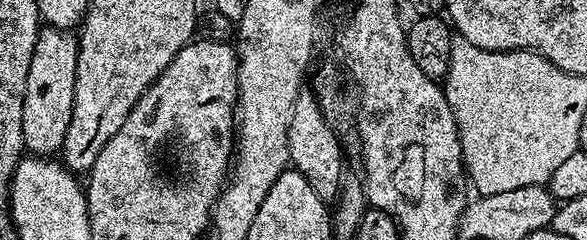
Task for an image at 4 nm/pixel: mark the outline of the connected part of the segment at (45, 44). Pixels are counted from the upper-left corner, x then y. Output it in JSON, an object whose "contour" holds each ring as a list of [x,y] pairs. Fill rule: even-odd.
{"contour":[[[45,25],[37,32],[35,53],[31,53],[27,89],[23,97],[23,141],[30,156],[56,156],[63,145],[63,137],[67,137],[67,125],[71,125],[71,109],[75,101],[78,42],[76,34],[60,27]]]}

